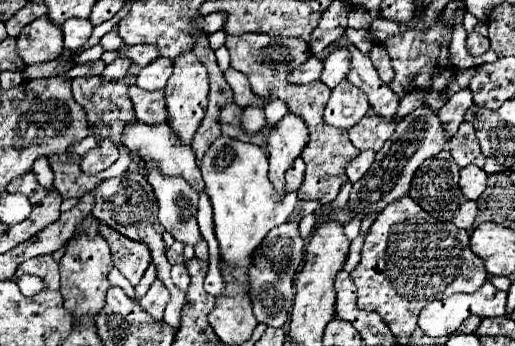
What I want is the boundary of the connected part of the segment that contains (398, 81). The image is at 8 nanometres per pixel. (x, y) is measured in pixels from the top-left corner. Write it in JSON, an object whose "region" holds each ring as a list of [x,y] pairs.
{"region":[[[435,22],[425,34],[419,34],[415,30],[407,30],[399,36],[393,36],[383,42],[385,50],[391,50],[391,64],[395,68],[395,80],[389,84],[399,98],[403,98],[409,90],[413,88],[423,88],[425,90],[425,104],[431,108],[441,108],[447,100],[441,98],[437,92],[445,88],[455,74],[449,62],[449,42],[451,42],[451,32]]]}

